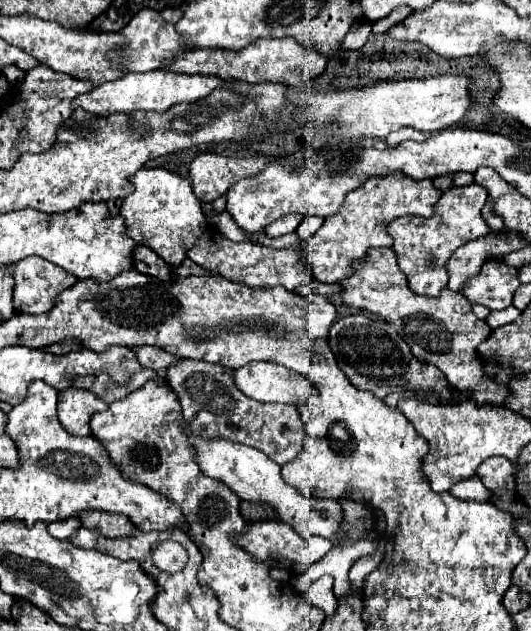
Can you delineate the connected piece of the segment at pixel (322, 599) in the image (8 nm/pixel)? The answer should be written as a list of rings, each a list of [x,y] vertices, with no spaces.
[[[324,575],[320,579],[316,579],[314,583],[310,583],[308,591],[304,593],[304,597],[314,603],[318,609],[322,609],[326,615],[332,615],[336,609],[336,597],[332,593],[332,577]]]

